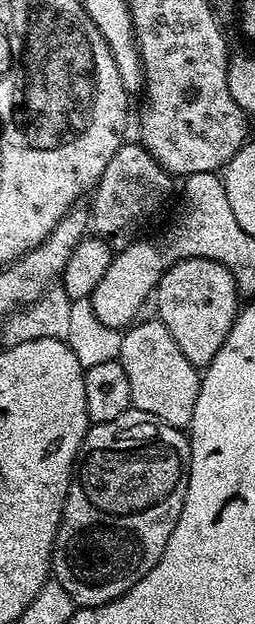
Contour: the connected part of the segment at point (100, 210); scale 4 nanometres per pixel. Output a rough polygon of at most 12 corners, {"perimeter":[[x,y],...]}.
{"perimeter":[[122,143],[91,193],[91,228],[121,236],[161,208],[170,173]]}

